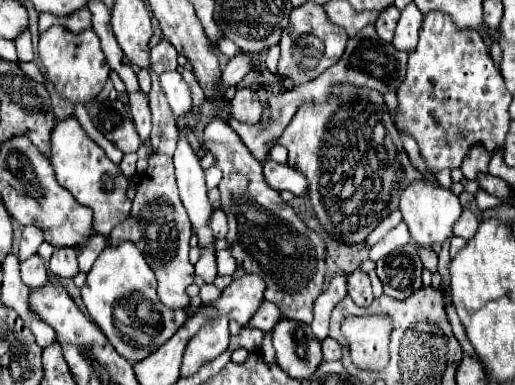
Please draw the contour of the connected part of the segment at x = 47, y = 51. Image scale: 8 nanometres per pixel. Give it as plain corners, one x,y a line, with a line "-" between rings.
50,27
48,31
40,33
38,55
56,91
62,97
66,97
70,103
92,101
102,91
110,73
110,67
106,65
106,59
104,59
104,53
100,49
100,41
94,29
72,33
66,27

